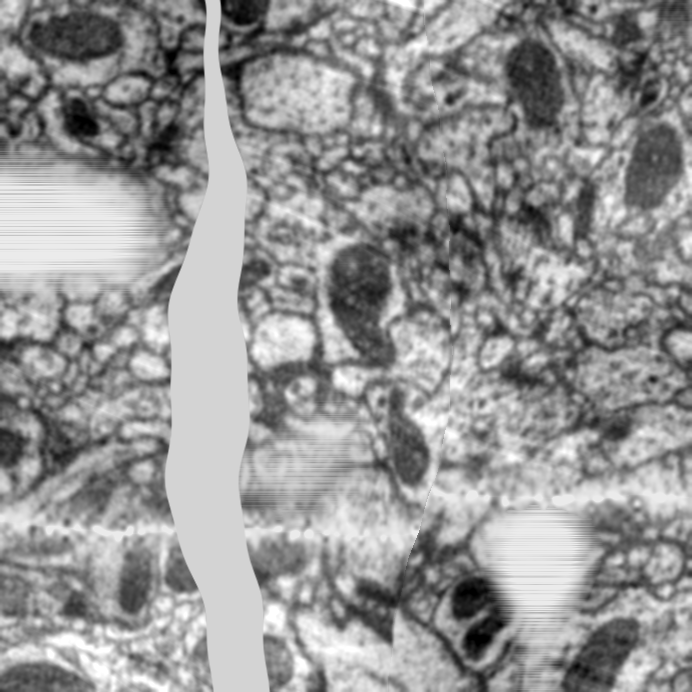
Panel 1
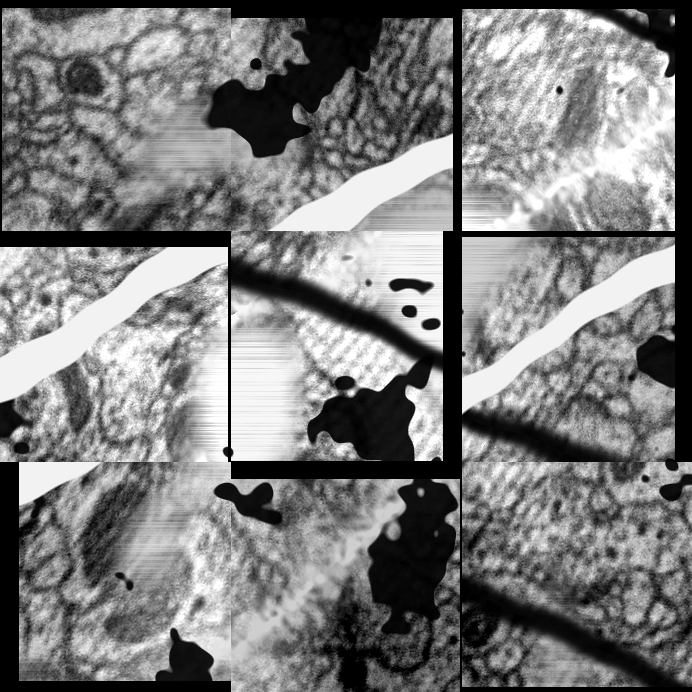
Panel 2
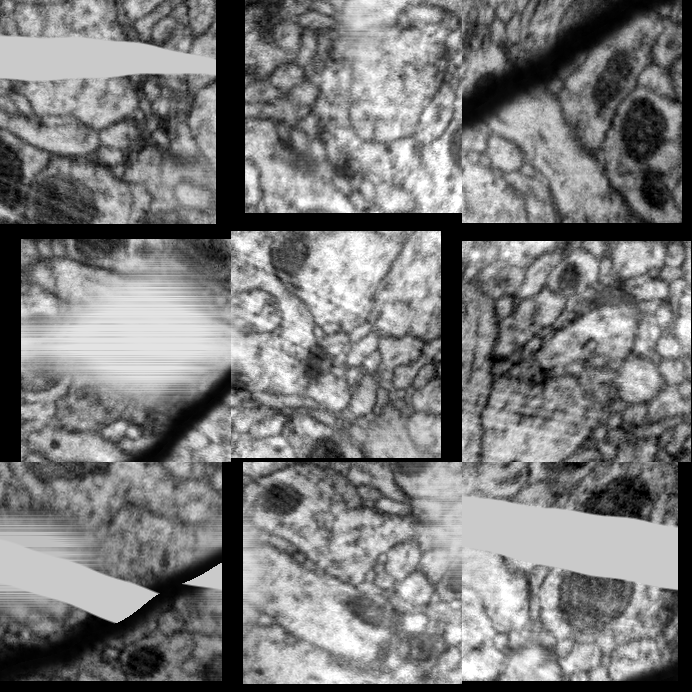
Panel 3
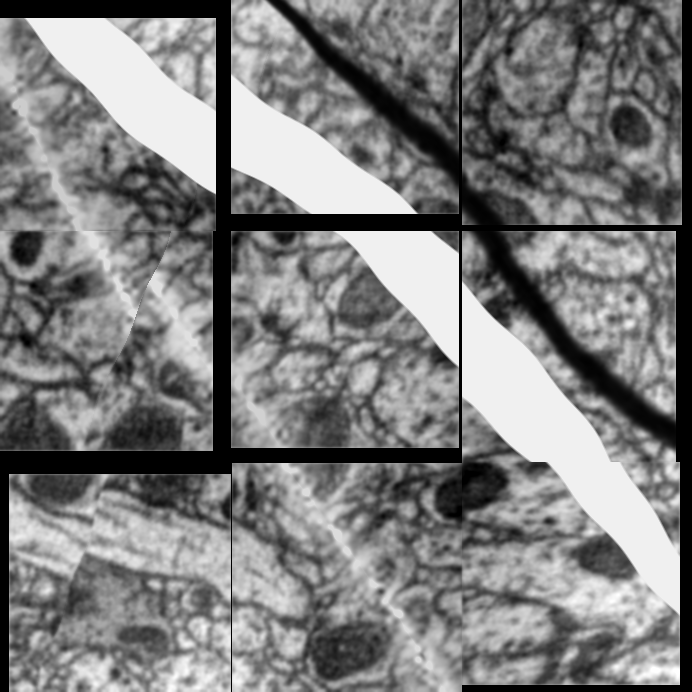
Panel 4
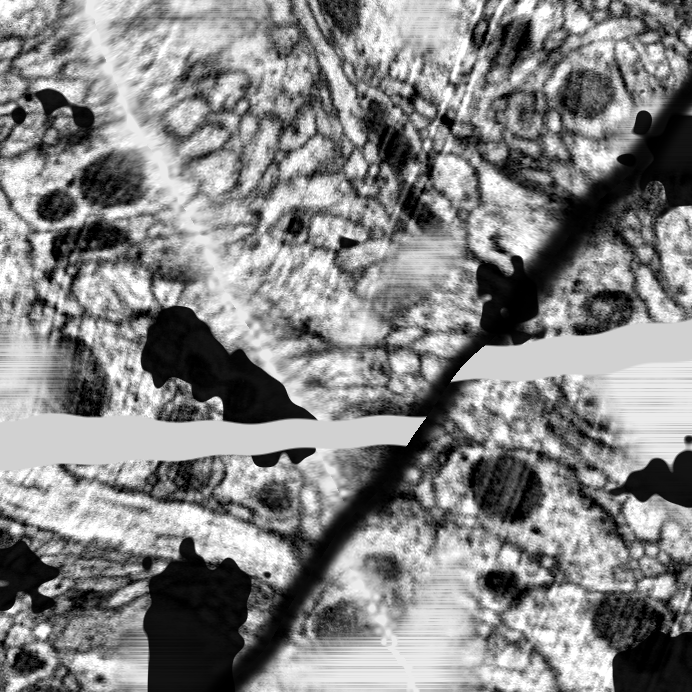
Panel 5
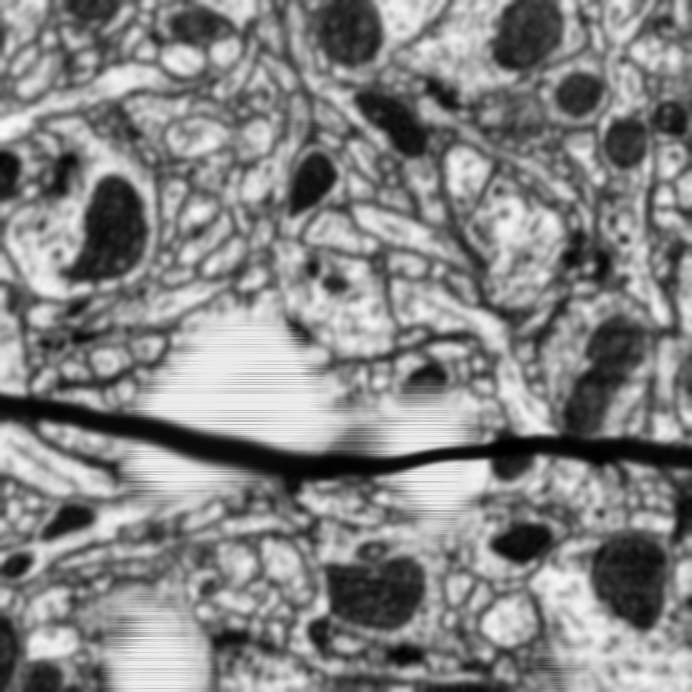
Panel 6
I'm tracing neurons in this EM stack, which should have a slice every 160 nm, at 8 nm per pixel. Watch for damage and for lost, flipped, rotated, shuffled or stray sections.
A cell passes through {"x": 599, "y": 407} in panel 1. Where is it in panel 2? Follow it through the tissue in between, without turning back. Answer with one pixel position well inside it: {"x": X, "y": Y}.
{"x": 448, "y": 651}

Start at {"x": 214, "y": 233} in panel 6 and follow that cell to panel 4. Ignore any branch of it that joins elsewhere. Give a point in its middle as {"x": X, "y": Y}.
{"x": 137, "y": 248}

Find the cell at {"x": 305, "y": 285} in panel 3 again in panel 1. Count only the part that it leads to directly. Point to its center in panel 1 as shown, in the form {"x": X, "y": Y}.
{"x": 286, "y": 91}

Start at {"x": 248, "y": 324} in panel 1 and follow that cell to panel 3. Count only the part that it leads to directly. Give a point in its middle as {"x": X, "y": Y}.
{"x": 201, "y": 4}

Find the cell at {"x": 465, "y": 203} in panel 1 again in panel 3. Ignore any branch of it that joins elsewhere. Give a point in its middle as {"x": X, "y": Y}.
{"x": 431, "y": 434}

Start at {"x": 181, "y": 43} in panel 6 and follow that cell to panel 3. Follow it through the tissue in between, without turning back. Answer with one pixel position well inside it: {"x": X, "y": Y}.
{"x": 632, "y": 257}

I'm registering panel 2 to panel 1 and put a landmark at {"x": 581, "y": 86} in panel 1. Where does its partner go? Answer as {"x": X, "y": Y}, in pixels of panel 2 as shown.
{"x": 109, "y": 384}

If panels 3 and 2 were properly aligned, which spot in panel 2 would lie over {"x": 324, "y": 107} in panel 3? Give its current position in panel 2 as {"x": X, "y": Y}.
{"x": 72, "y": 421}

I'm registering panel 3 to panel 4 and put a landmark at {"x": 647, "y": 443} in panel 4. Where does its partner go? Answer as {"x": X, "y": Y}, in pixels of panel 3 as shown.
{"x": 381, "y": 509}

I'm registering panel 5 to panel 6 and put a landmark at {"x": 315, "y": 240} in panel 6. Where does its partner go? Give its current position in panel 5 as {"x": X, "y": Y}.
{"x": 317, "y": 235}

